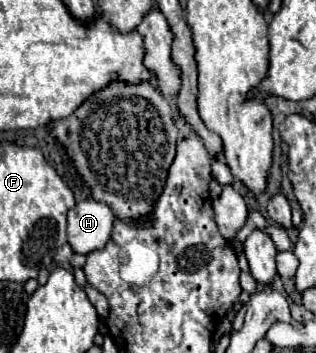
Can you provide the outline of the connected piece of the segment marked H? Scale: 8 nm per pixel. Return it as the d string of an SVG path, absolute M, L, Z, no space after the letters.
M83 199L67 213L67 241L75 253L91 253L105 247L113 229L113 211L109 205Z

